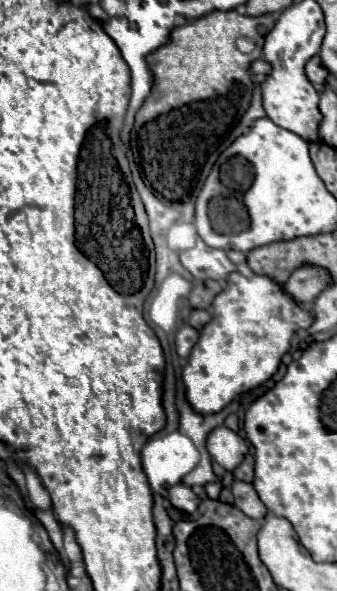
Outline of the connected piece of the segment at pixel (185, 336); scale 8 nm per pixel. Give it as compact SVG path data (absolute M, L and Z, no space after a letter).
M184 324L184 326L178 330L178 334L176 334L176 352L178 352L178 356L180 356L180 358L188 358L190 350L192 350L192 346L194 346L196 342L198 342L198 332L196 332L192 326Z

